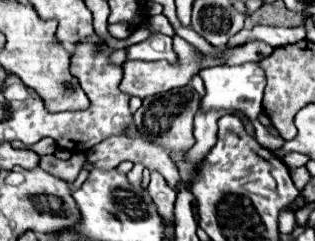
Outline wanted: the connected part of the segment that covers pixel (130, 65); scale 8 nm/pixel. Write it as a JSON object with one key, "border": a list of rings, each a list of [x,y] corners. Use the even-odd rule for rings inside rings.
{"border":[[[178,34],[173,37],[174,50],[178,52],[178,64],[168,64],[168,62],[142,62],[142,60],[126,60],[122,64],[124,76],[120,80],[120,90],[130,94],[130,96],[152,96],[158,92],[166,92],[170,88],[178,88],[178,86],[186,86],[190,82],[190,78],[194,74],[198,74],[198,68],[206,68],[206,66],[214,66],[214,64],[222,64],[218,58],[212,56],[204,56],[198,54],[198,50],[194,46],[190,46],[186,40],[182,40]]]}

